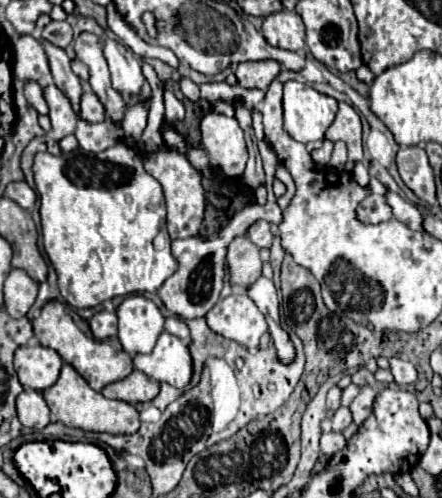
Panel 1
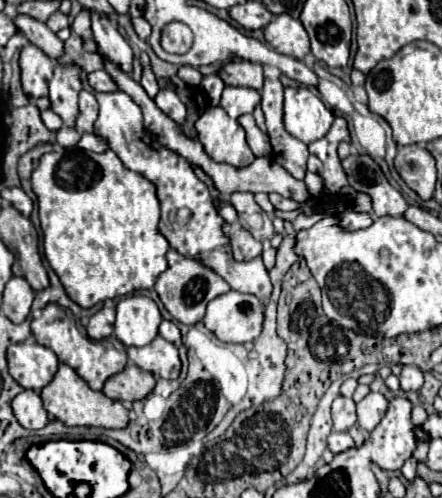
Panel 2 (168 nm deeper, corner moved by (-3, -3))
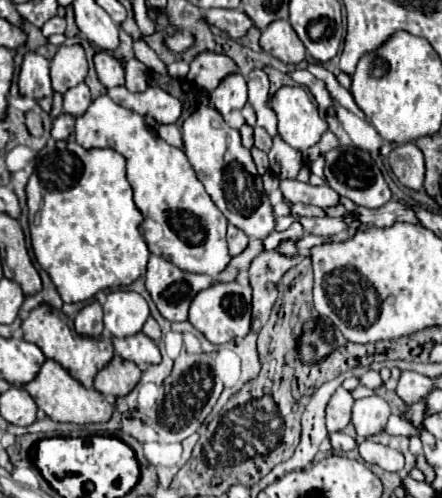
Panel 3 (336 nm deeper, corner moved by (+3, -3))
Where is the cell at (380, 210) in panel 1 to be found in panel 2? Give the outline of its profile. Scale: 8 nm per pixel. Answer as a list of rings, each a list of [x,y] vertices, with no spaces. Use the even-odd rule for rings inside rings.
[[[346,210],[340,218],[340,224],[346,230],[362,230],[368,228],[374,222],[374,218],[368,212],[356,212],[356,210]]]

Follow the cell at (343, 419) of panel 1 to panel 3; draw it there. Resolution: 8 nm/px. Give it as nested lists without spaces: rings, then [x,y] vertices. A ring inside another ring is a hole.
[[[340,386],[334,392],[334,396],[332,396],[332,400],[328,402],[328,408],[326,408],[328,432],[338,432],[338,430],[344,430],[348,426],[352,404],[354,404],[352,394]]]

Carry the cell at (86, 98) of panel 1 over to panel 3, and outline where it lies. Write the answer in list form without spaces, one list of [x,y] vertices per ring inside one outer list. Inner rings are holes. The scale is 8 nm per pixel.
[[[82,82],[70,90],[64,92],[64,112],[72,114],[72,116],[80,116],[86,112],[86,108],[90,106],[92,98],[90,98],[90,90],[88,86]]]

